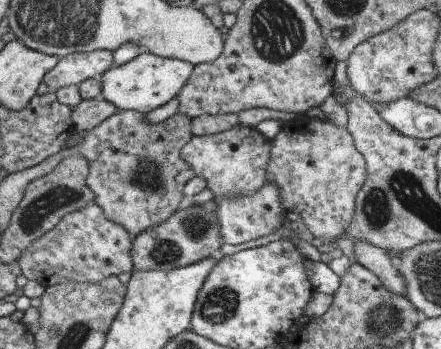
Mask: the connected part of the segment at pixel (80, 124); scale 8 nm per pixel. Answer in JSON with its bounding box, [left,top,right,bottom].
[74,97,119,132]

